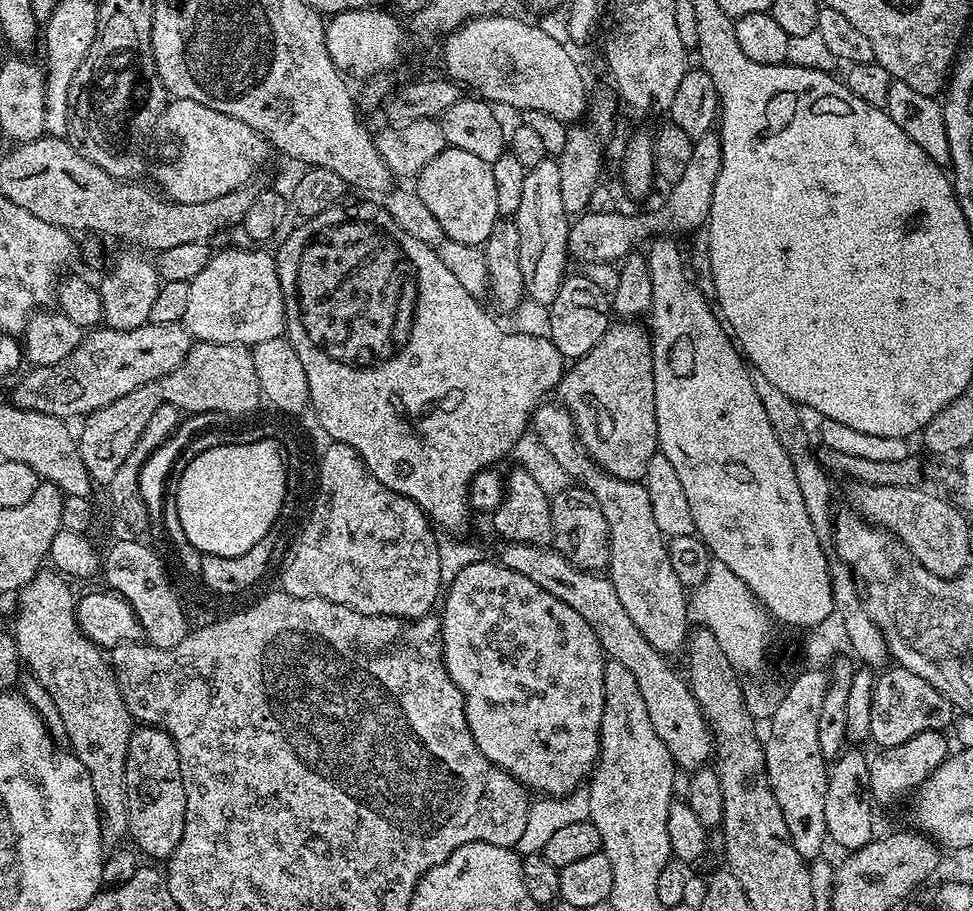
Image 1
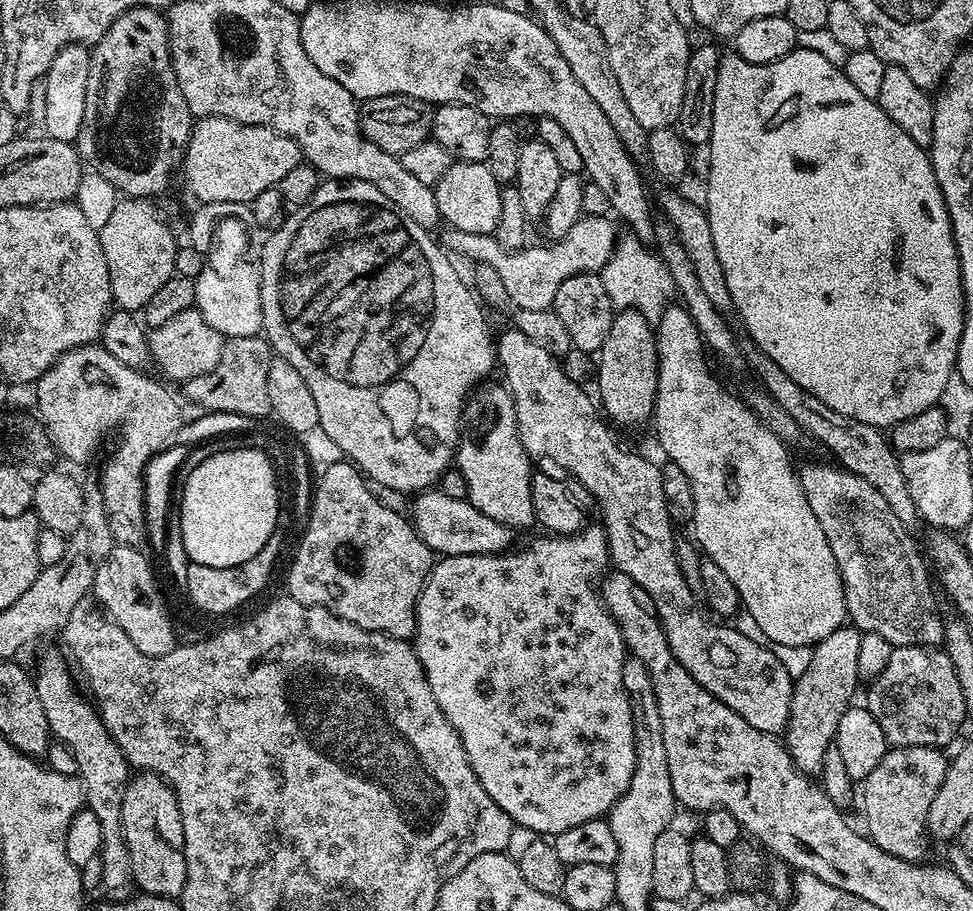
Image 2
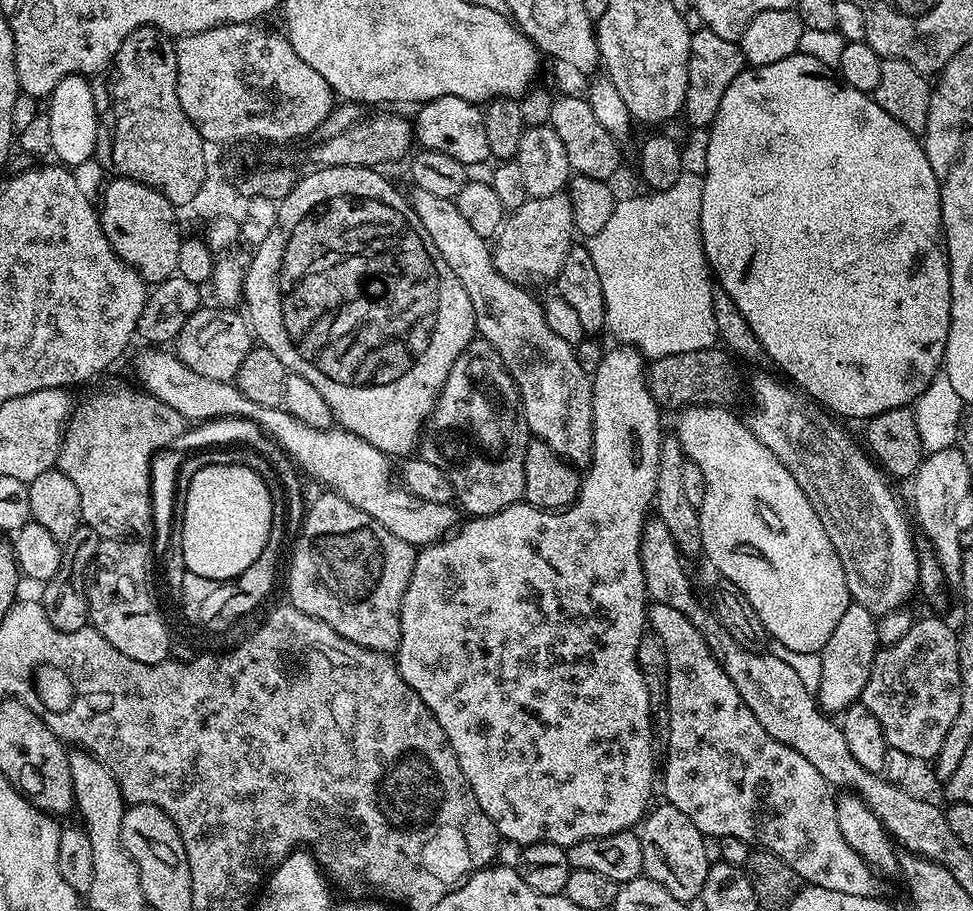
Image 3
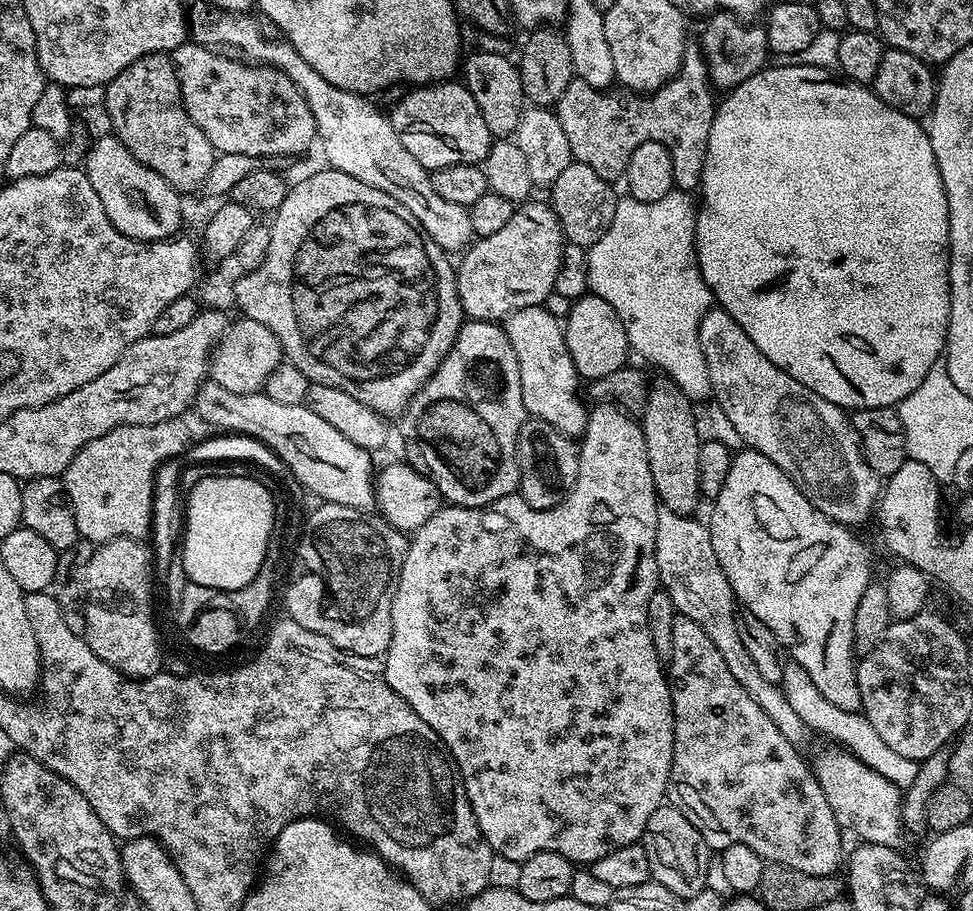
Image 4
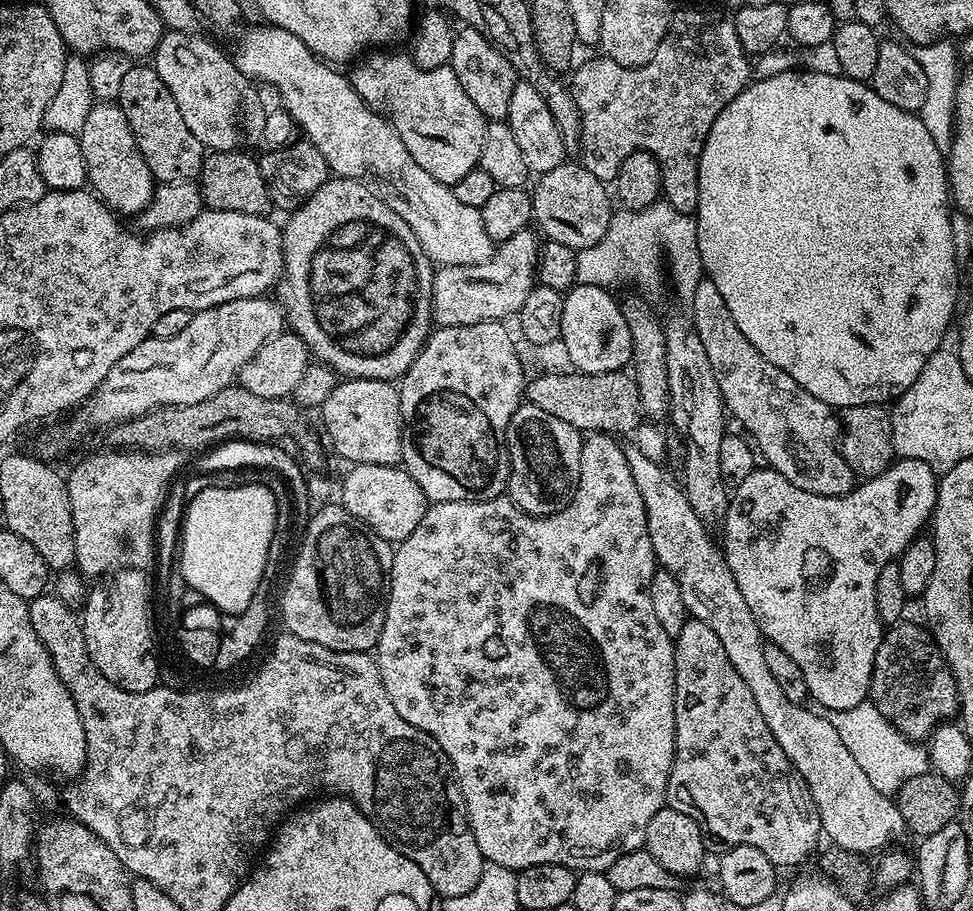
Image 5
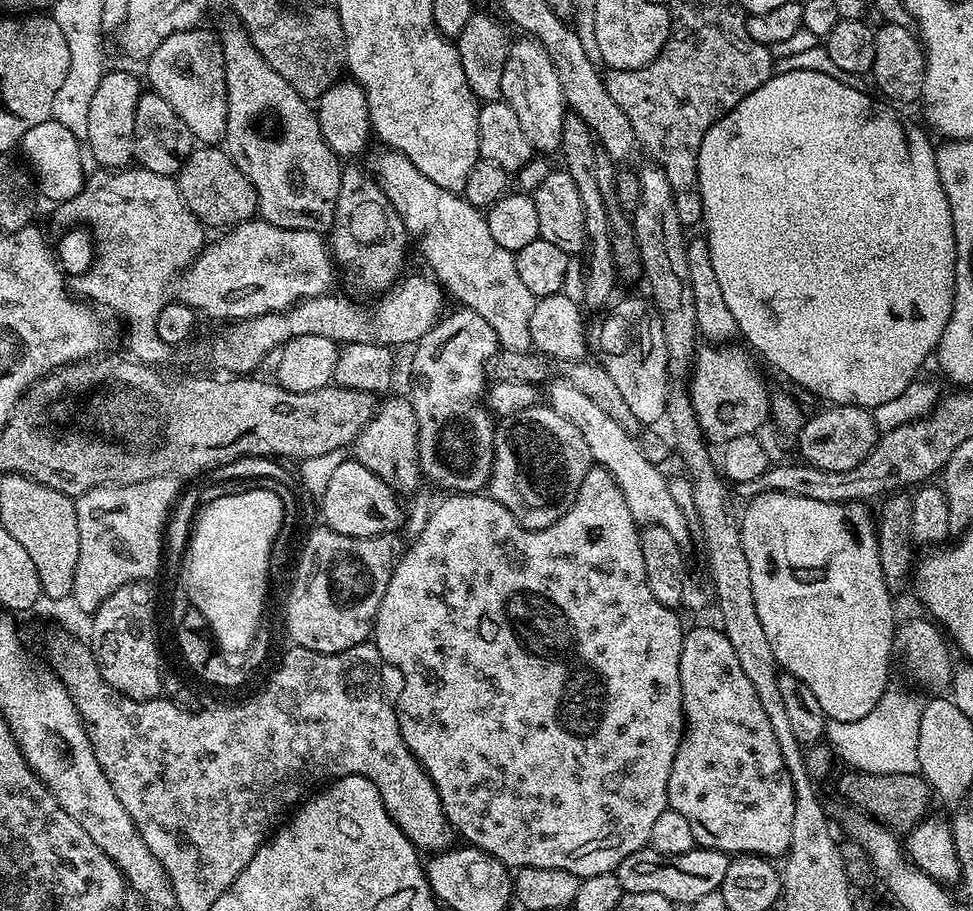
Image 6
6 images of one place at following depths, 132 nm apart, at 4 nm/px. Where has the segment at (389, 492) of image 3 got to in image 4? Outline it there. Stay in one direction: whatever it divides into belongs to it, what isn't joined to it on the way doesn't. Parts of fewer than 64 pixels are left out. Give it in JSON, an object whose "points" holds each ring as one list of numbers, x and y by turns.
{"points":[[205,382,196,391,194,412,197,412,212,430,223,430,228,434,249,436,261,440,271,452,289,468,289,473,305,492,321,496,321,501,341,504,347,508,368,510,376,503,373,453,354,446,346,434,341,434,318,418,307,403,286,406,283,402,274,402,263,390,238,394,226,390,213,382]]}

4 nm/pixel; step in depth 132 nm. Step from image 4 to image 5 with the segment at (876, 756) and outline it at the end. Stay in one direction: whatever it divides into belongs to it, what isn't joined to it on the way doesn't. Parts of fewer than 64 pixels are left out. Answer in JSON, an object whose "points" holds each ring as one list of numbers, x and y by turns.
{"points":[[871,702,854,706,850,710,830,710,820,708,819,714,838,730,838,738,842,738,842,746,850,750,854,762,870,778,870,783,879,792,895,794,901,786,910,782,910,778,918,778,918,774,929,771,930,761,927,747,923,743,911,740,902,735]]}

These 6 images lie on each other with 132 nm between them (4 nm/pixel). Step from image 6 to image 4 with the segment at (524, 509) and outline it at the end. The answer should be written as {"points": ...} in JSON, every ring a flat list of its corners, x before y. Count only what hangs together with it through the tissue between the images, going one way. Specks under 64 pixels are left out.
{"points":[[535,418,525,419,518,434,516,457,520,467,518,495,534,510,550,510,558,506,578,478,580,454,577,441,562,434,562,430,554,430,550,422]]}

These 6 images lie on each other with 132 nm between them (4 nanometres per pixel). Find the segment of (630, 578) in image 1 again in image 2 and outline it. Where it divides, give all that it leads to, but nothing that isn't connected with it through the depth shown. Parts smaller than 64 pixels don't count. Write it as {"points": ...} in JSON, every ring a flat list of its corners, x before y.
{"points":[[508,326,508,329,498,336,495,346,499,367,504,367,503,383,512,393,518,418,518,434,522,438,522,446,528,459,540,466,548,463,549,469,560,474,567,473,571,479,586,486,598,509,598,516,600,512,599,519,608,539,608,554,615,571,629,576,636,583,637,589,650,601,651,607,660,619,666,642,674,658,678,658,678,662,686,666,686,674,690,674,694,682,698,682,698,686,710,690,710,694,714,694,718,702,726,702,726,706,730,706,734,714,746,718,746,722,750,722,754,730,762,730,769,734,783,733,788,726,794,677,786,670,786,666,782,666,782,662,778,662,775,651,767,643,751,640,746,632,738,631,735,626,728,625,727,628,724,625,727,623,717,622,705,611,701,601,690,594,676,557,678,536,677,533,672,533,674,521,666,510,666,494,662,490,663,467,616,445,611,432,613,429,606,423,597,401,593,397,592,401,580,389,583,388,581,381,570,379,563,363,549,348,538,346,538,342,532,342,514,326]]}

